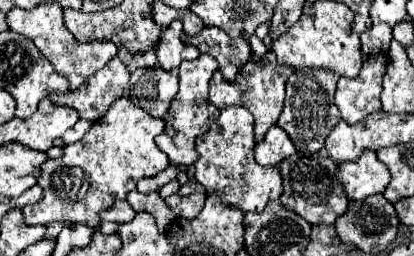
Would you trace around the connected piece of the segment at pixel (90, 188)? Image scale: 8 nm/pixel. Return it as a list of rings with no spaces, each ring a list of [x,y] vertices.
[[[121,97],[117,99],[105,117],[83,135],[81,141],[67,145],[63,151],[63,157],[59,159],[47,159],[45,165],[41,165],[41,177],[37,179],[37,185],[43,189],[43,199],[31,207],[31,211],[23,209],[25,221],[29,225],[49,225],[51,221],[63,221],[63,223],[83,223],[89,227],[99,227],[101,219],[99,213],[109,209],[113,201],[125,199],[131,189],[135,189],[137,181],[141,177],[153,177],[153,173],[163,171],[169,165],[167,155],[155,145],[155,137],[163,131],[165,121],[149,117],[149,113],[141,113],[137,105],[133,105],[131,99]]]

